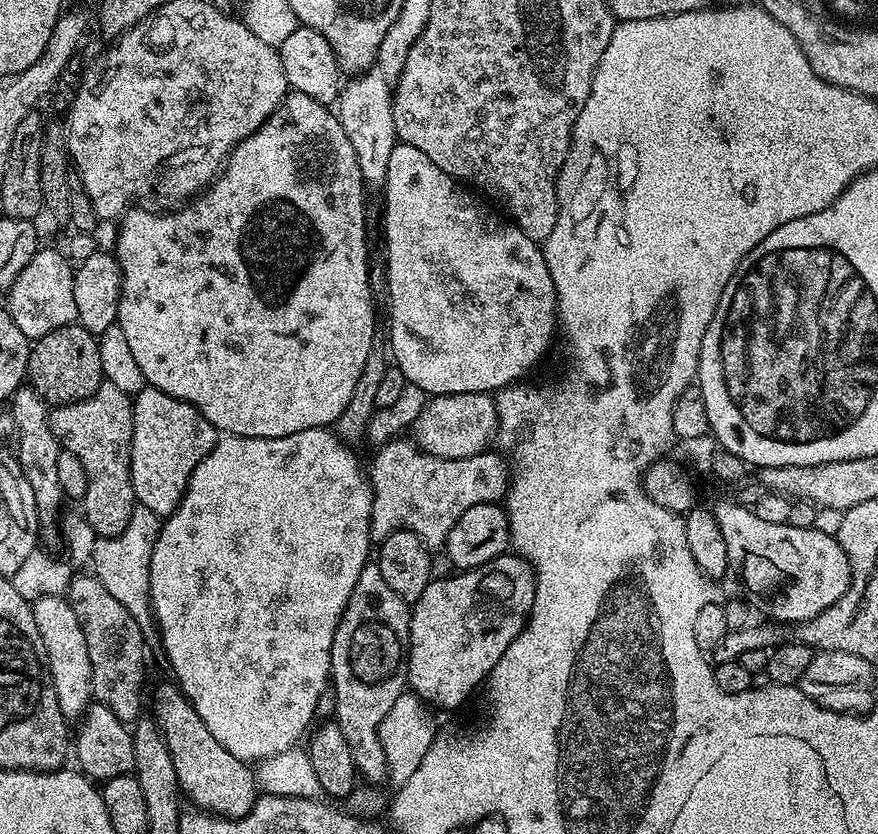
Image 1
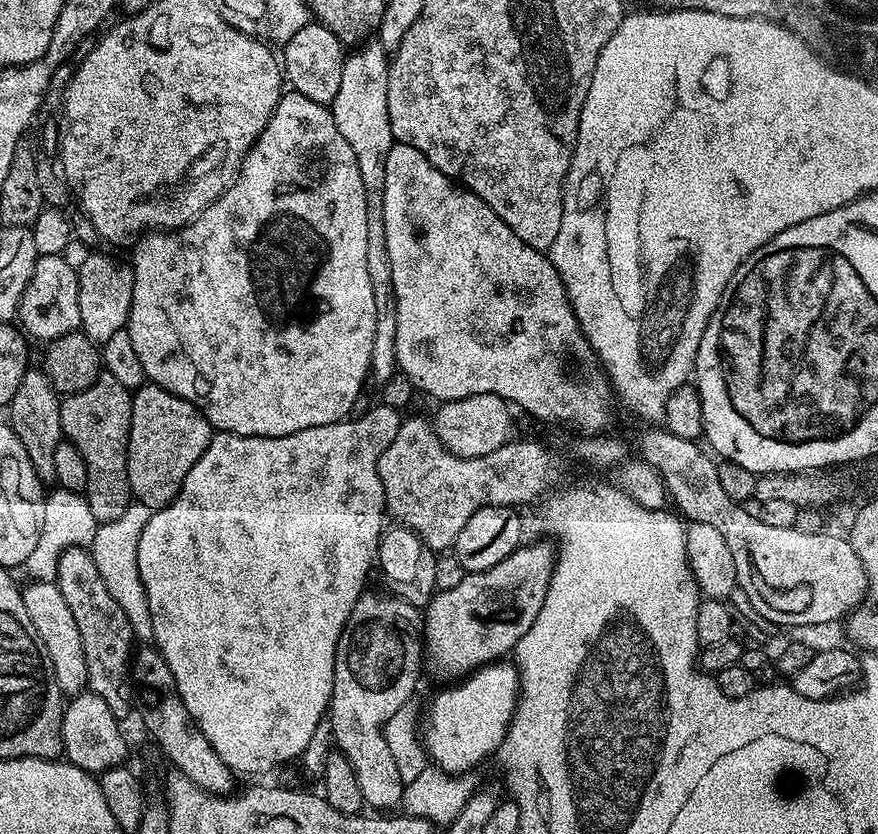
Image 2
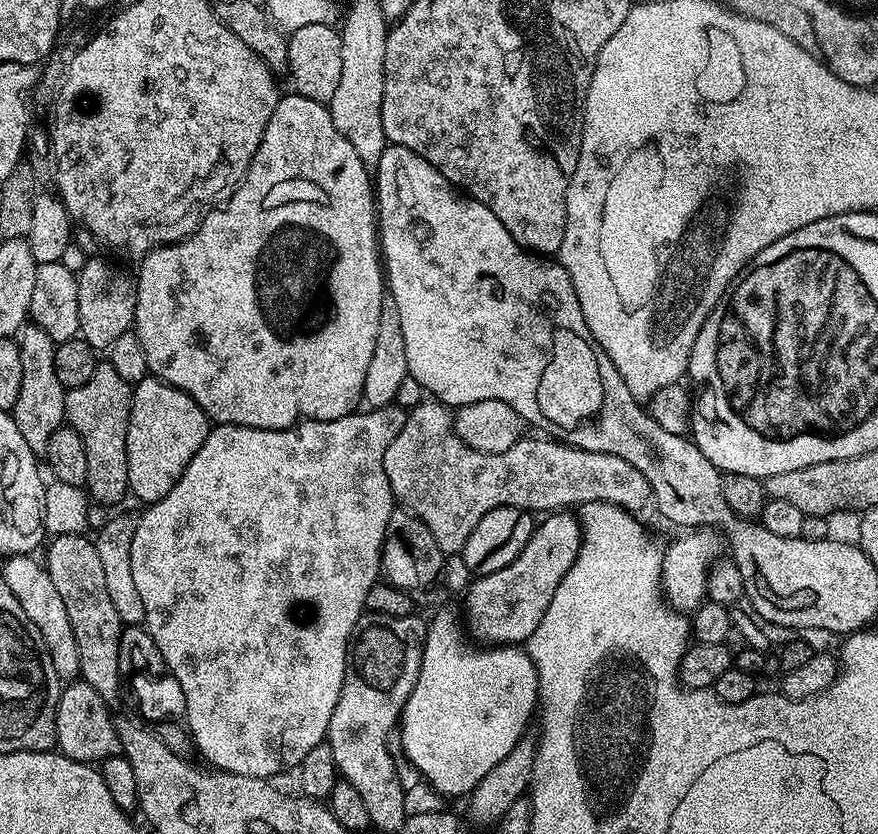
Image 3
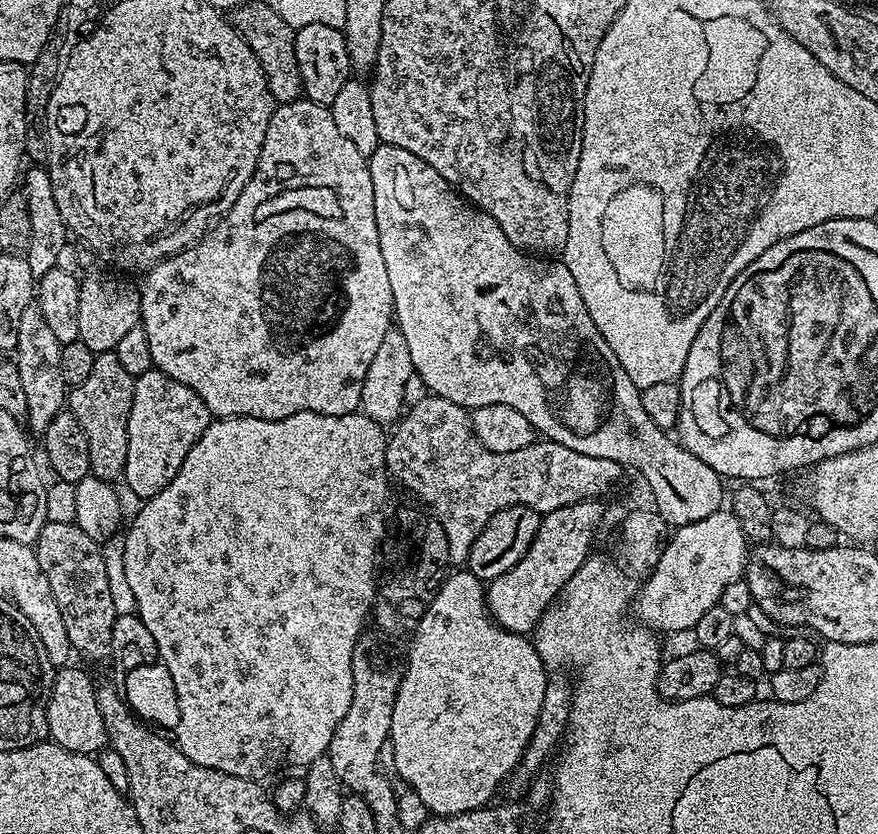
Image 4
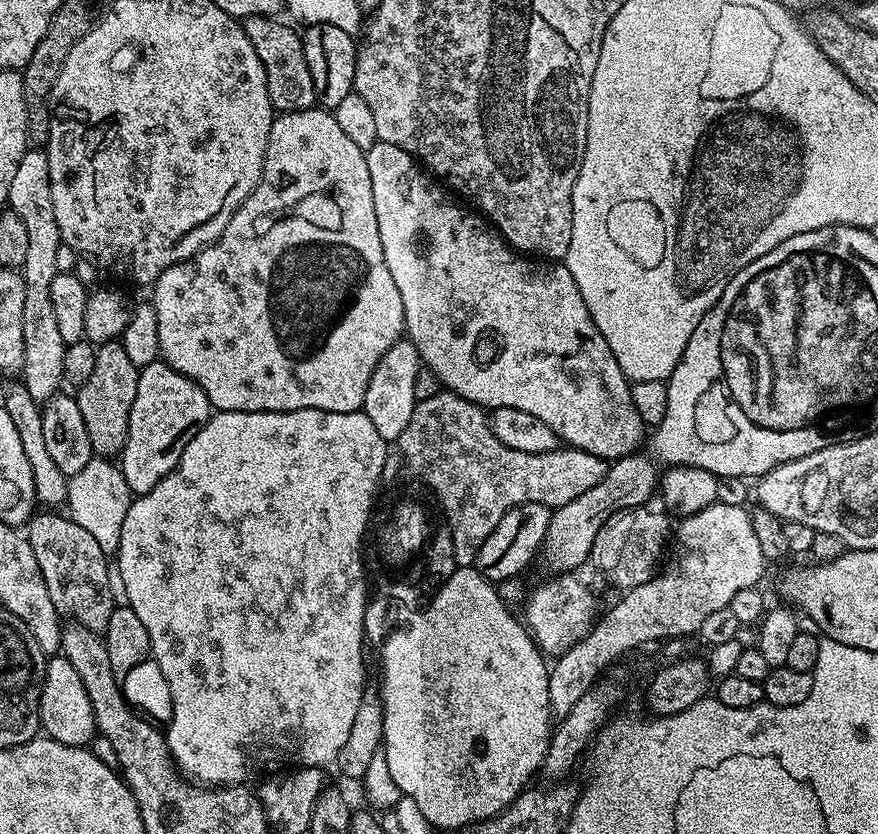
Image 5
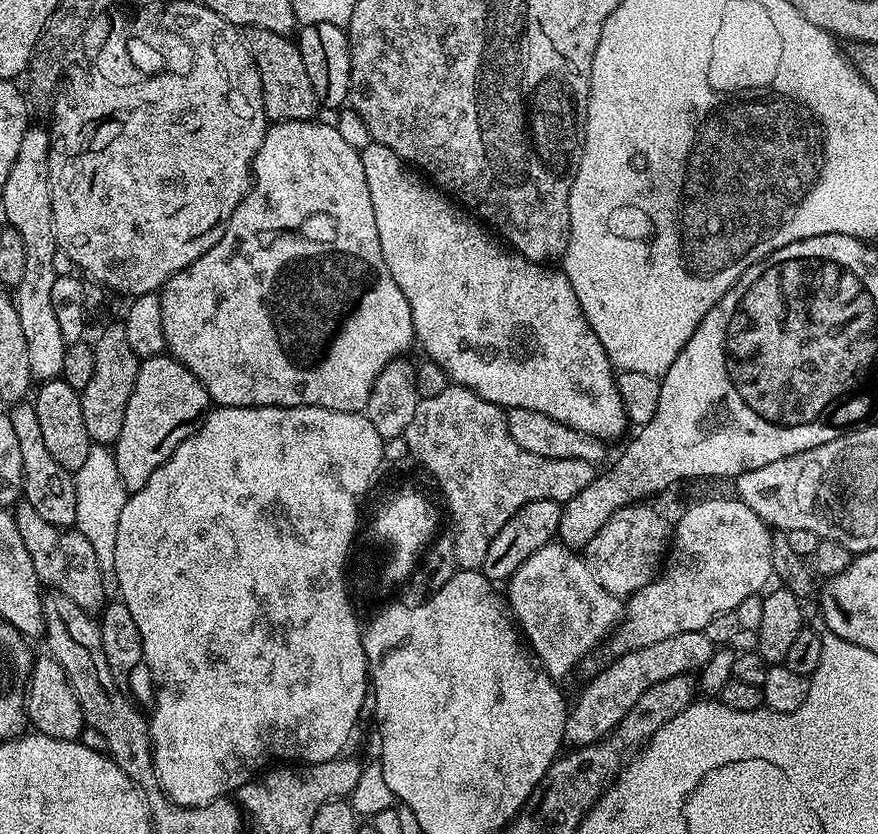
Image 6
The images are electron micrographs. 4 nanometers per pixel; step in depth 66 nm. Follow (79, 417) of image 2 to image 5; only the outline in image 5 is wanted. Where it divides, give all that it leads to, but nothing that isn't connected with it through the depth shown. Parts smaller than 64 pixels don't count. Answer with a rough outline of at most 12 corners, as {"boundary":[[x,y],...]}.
{"boundary":[[99,345],[75,393],[97,457],[123,452],[140,369]]}

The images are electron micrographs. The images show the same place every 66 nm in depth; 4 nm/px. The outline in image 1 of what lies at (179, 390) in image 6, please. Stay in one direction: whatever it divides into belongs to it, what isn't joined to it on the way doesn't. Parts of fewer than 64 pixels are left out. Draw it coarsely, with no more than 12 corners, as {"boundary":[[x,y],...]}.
{"boundary":[[151,386],[135,396],[136,503],[167,518],[218,433]]}

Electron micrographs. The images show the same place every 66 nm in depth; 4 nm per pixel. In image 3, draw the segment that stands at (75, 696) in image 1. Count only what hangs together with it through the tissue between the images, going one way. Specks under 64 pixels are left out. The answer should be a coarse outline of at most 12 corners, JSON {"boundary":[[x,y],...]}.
{"boundary":[[10,556],[2,578],[38,626],[61,681],[80,675],[78,642],[48,569]]}

